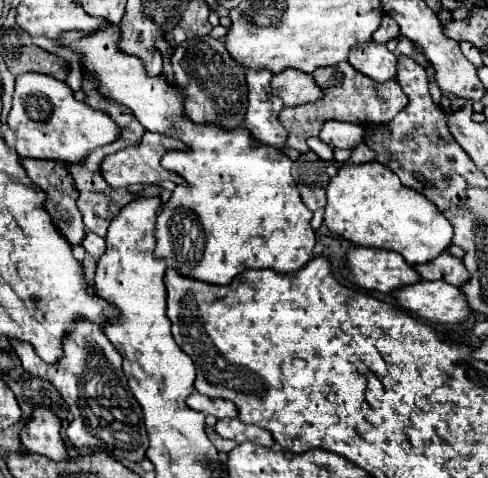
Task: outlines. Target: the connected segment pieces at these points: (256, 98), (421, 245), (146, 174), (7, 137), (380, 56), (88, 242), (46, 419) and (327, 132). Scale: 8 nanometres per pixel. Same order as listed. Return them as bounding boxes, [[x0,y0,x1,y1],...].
[[245,70,285,148],[325,162,453,266],[101,132,185,186],[3,72,119,164],[349,40,397,82],[83,232,105,258],[21,408,69,460],[319,120,363,148]]

